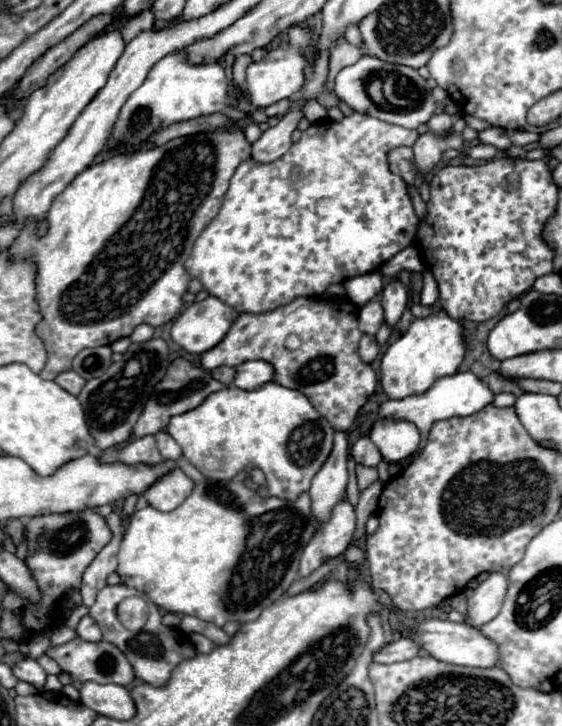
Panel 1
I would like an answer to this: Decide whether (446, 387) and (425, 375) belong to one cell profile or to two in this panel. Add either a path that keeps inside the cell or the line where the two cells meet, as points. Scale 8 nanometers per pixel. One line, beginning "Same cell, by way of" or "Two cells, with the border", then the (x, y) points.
Two cells, with the border (389, 399), (420, 396), (420, 394), (427, 392), (427, 389), (430, 389), (431, 385), (435, 384), (435, 381), (446, 376), (453, 376), (459, 371)

